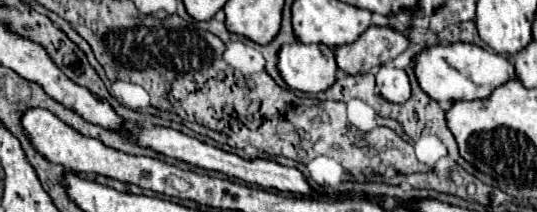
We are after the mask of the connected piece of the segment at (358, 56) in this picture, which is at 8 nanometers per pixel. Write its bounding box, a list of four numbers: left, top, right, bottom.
[335,25,407,75]

